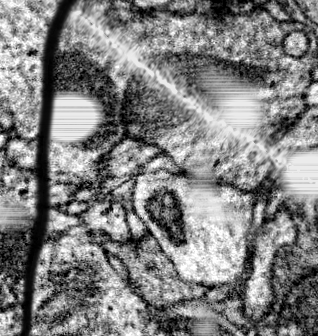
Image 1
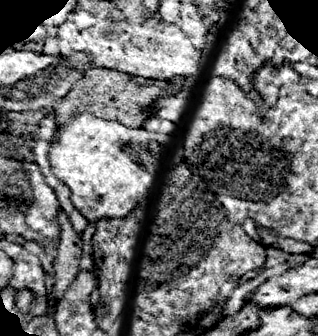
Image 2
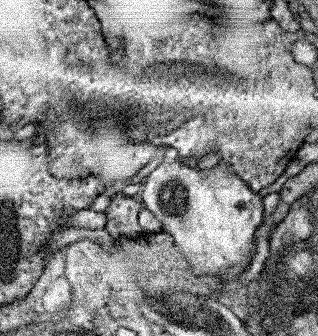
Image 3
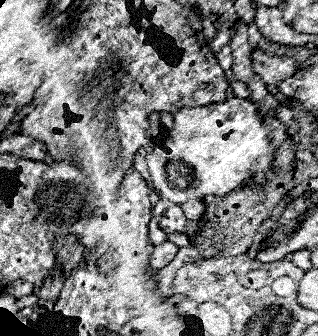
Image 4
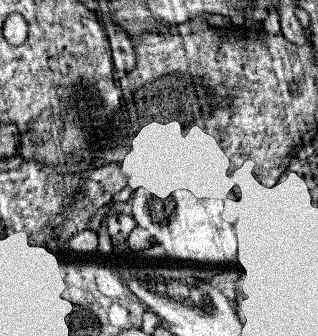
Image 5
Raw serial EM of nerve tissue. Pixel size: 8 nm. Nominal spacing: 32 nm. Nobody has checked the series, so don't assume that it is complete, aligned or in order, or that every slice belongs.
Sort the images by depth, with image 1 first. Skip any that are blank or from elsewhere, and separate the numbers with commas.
1, 2, 3, 4, 5

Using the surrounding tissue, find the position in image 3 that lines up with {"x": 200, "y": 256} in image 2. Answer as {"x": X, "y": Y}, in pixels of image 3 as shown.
{"x": 175, "y": 65}

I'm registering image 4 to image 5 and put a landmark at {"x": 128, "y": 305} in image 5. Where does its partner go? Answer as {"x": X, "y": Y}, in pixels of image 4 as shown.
{"x": 280, "y": 273}

